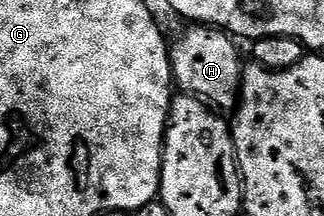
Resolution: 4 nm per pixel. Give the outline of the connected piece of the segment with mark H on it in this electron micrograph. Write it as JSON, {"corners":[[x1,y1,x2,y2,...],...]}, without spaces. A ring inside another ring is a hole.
{"corners":[[202,24,187,29,191,30,185,31,169,46,174,85,180,91,194,94,196,98,203,99,220,111,234,111,241,89,241,61,239,62,239,50,235,47,236,39,218,28]]}

